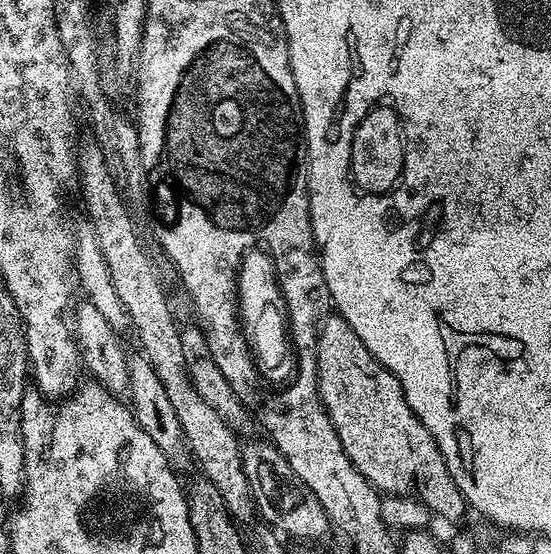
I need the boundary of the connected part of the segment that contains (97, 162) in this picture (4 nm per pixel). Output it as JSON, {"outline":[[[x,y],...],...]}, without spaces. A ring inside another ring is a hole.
{"outline":[[[94,142],[84,144],[81,145],[76,158],[78,183],[82,186],[85,215],[96,230],[111,284],[129,313],[131,327],[140,342],[141,353],[148,358],[156,376],[163,383],[168,398],[171,399],[191,457],[196,458],[203,470],[203,477],[210,480],[220,491],[231,517],[237,523],[244,524],[252,518],[255,519],[256,509],[251,488],[247,484],[247,476],[242,470],[241,441],[222,416],[195,390],[188,361],[186,362],[184,344],[175,322],[172,321],[170,304],[147,254],[140,246],[136,228],[128,212],[129,207],[120,193],[117,179],[113,177],[112,169],[104,162],[103,154],[97,145]]]}

